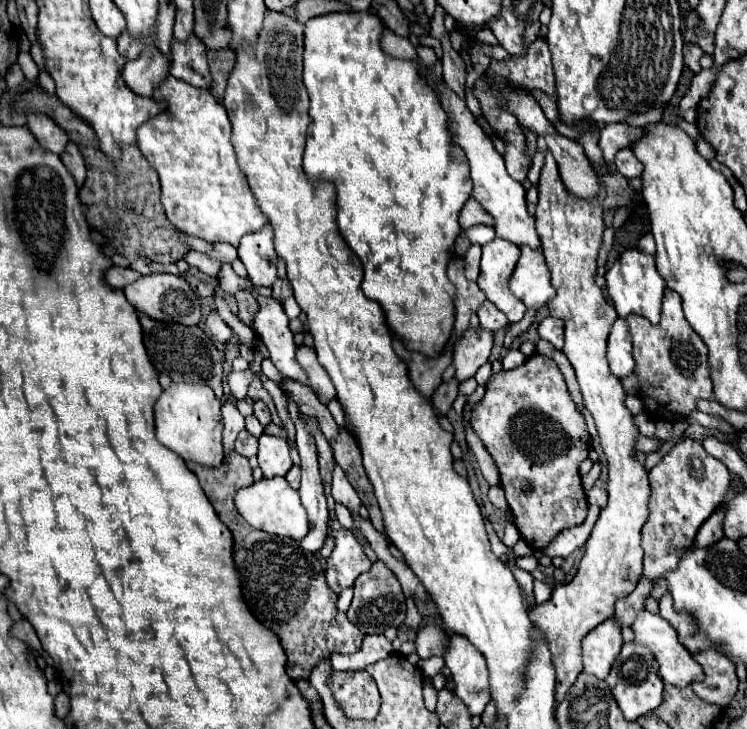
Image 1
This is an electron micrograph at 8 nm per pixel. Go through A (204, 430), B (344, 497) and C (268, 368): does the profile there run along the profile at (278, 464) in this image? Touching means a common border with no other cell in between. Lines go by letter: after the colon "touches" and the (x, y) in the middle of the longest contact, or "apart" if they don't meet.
A: apart
B: apart
C: apart

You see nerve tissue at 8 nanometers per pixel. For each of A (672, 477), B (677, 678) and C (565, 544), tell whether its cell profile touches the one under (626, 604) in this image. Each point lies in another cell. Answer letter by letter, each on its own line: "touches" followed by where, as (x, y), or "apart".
A: touches (647, 579)
B: touches (636, 617)
C: apart

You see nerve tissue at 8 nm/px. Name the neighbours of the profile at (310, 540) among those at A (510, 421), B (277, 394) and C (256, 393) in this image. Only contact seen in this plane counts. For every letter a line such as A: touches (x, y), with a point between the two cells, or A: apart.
A: apart
B: touches (295, 433)
C: apart

